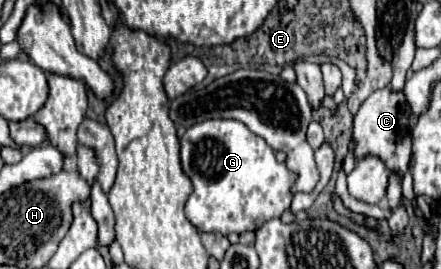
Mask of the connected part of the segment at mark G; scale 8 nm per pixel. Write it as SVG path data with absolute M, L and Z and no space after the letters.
M208 119L186 129L180 139L180 159L184 173L192 179L194 191L186 205L186 217L198 231L216 231L222 235L256 231L262 223L272 217L280 217L292 201L290 185L294 183L294 173L278 163L272 147L258 135L254 135L244 123L234 119Z

